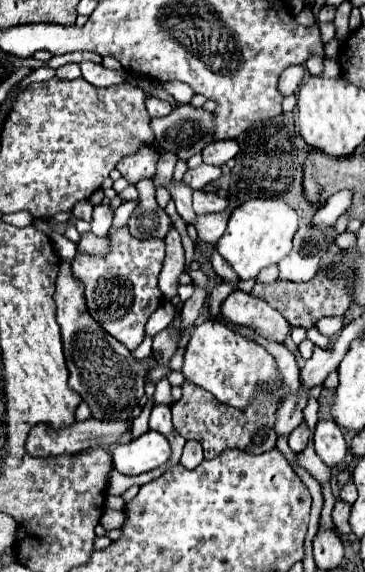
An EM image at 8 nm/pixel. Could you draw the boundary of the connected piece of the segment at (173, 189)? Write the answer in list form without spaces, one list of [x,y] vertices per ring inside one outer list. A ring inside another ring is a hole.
[[[170,181],[166,185],[166,189],[172,193],[174,201],[176,201],[176,211],[178,215],[186,221],[186,225],[194,225],[196,223],[196,213],[192,209],[192,189],[188,185],[184,185],[182,181],[180,183],[174,183]]]

